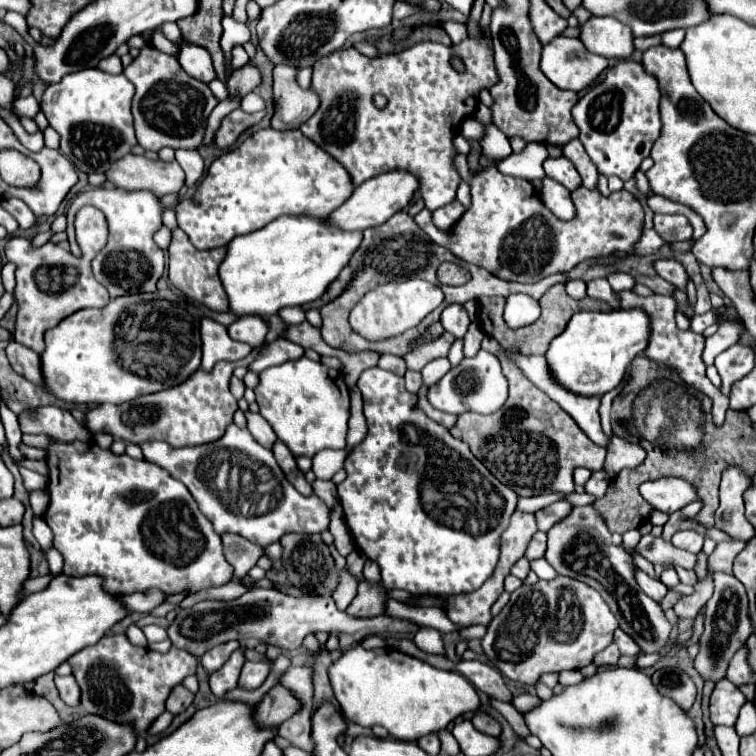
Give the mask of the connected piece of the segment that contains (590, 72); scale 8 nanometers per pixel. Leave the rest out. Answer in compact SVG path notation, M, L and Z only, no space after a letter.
M557 36L543 46L541 70L561 90L581 92L609 68L609 60L587 52L579 38Z

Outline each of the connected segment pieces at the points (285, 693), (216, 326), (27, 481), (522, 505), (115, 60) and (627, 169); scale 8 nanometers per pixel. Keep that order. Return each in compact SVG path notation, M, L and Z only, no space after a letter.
M277 684L257 706L259 708L255 708L255 720L259 724L277 728L279 724L283 724L283 720L289 720L295 712L299 712L299 708L303 708L303 702L297 700L297 696L293 696L289 688Z
M211 318L201 320L201 340L203 340L203 370L211 370L217 362L237 362L249 354L249 344L235 342L229 338L227 328Z
M19 468L19 472L21 472L21 476L23 476L23 484L25 484L25 488L31 492L31 490L41 490L41 488L45 488L47 486L47 478L45 476L41 476L41 474L37 474L37 472L33 472L33 470L27 470L27 468Z
M551 492L551 494L541 494L541 496L531 496L531 498L519 498L517 500L517 510L525 510L525 512L537 512L541 508L545 508L551 502L557 502L565 498L563 492Z
M111 54L111 56L103 58L103 60L99 62L99 68L105 70L105 72L109 72L109 74L121 74L121 72L123 72L121 58L119 58L117 54Z
M619 60L617 66L607 70L601 84L587 90L573 108L573 118L579 128L579 140L599 174L619 176L621 180L633 178L641 160L649 156L651 146L661 134L659 100L661 94L655 76L647 74L633 60Z

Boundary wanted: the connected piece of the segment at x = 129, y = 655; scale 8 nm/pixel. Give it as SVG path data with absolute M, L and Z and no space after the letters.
M125 634L103 636L95 646L83 648L67 662L81 688L81 708L87 714L99 714L107 720L133 722L139 734L145 734L151 722L165 712L165 700L171 690L197 670L197 658L189 652L173 646L165 654L153 652L133 646Z

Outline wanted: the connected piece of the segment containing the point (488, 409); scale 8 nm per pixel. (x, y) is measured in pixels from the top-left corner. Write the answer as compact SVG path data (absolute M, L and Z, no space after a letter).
M481 350L473 358L463 358L457 368L451 368L437 384L429 386L427 400L433 408L449 414L463 414L463 412L477 412L477 414L491 414L503 408L507 400L507 378L501 374L499 360Z

